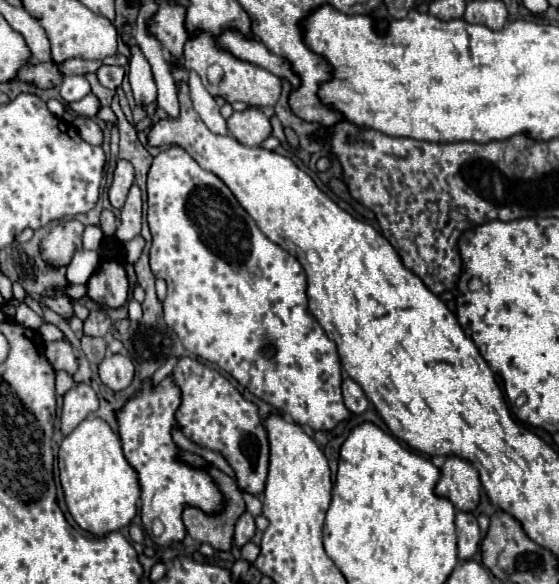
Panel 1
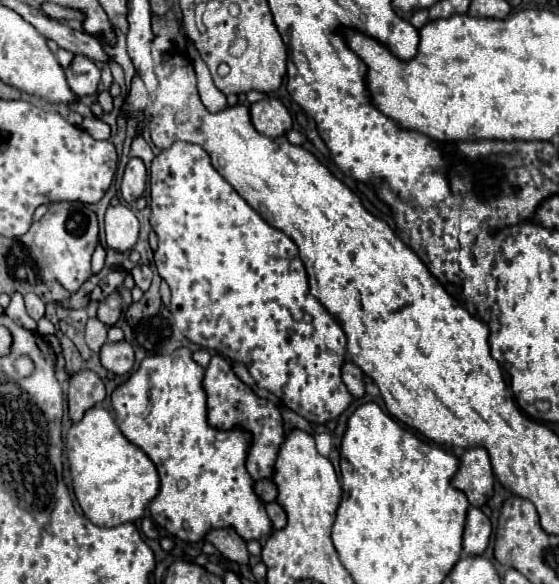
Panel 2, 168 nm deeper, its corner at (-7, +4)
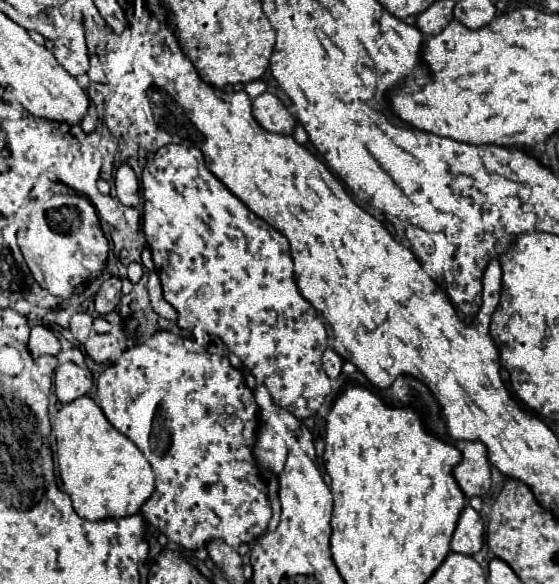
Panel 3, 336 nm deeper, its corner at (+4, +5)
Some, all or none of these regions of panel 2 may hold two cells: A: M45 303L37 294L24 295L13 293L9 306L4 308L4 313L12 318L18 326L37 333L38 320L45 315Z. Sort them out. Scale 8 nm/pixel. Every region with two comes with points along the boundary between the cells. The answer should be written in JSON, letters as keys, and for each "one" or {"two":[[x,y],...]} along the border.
{"A":{"two":[[24,295],[25,309],[36,321]]}}

